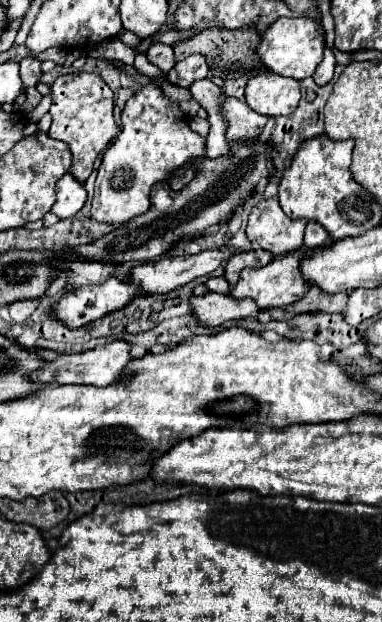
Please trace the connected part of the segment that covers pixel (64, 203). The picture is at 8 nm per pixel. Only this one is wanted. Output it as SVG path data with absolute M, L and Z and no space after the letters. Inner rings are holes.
M66 174L60 182L56 182L56 202L52 206L52 214L58 218L74 216L86 202L86 188L72 174Z

